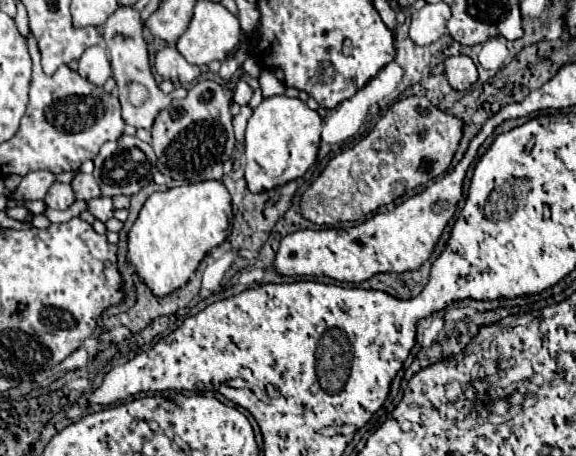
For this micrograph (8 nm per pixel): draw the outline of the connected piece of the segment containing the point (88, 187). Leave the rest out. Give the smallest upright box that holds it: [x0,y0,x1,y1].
[70,172,100,200]

